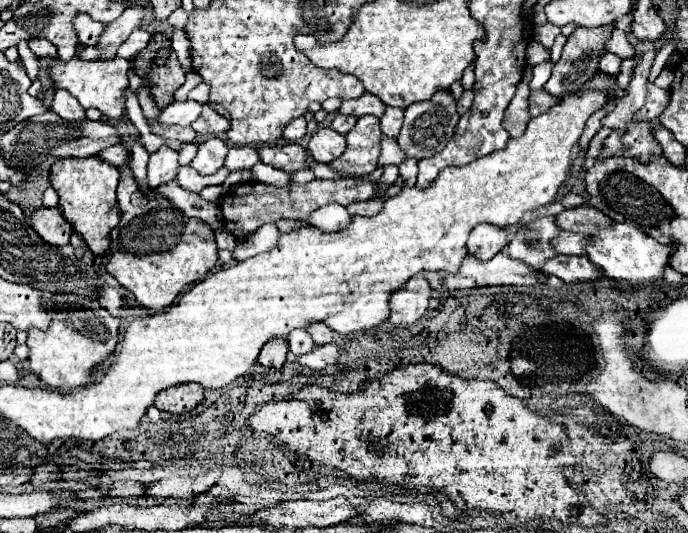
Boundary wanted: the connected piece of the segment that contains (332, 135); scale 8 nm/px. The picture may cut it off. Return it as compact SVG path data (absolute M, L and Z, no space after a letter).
M320 128L312 134L308 150L316 162L332 162L344 154L346 136L334 132L332 128Z

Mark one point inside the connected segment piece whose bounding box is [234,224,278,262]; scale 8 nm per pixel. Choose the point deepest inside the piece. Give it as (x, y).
(265, 238)

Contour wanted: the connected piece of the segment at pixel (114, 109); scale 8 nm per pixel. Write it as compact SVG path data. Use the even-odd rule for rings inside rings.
M74 56L68 62L60 62L58 58L54 58L50 66L50 76L52 76L52 82L58 88L68 90L82 104L82 108L98 108L102 116L110 120L118 120L126 114L124 90L128 88L128 70L130 70L130 62L124 58L114 58L108 62L102 62L102 60L88 62Z

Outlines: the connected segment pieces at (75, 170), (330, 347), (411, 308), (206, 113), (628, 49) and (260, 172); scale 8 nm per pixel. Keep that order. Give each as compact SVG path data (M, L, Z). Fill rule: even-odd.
M98 156L64 158L50 168L50 182L60 196L60 210L64 216L68 216L76 234L82 236L94 256L110 254L110 232L120 222L120 210L116 200L118 178L118 170L112 164L102 162Z
M324 344L324 346L316 346L312 354L300 356L298 362L302 366L308 366L312 370L324 370L328 364L338 366L340 364L340 350L336 344Z
M416 274L408 284L392 294L392 324L414 324L428 310L432 286L424 278L424 274Z
M204 104L200 120L196 120L196 124L192 124L192 128L204 138L212 138L212 136L226 134L230 128L230 122L228 122L228 118L218 114L210 104Z
M614 28L612 36L608 38L606 48L610 48L610 52L618 54L620 58L632 58L634 56L634 46L628 42L624 30L618 30L618 28Z
M256 162L252 168L252 178L256 182L262 182L262 184L272 184L272 186L288 186L290 180L292 180L292 174L280 170L280 168L274 168L274 166L268 166L264 162Z

